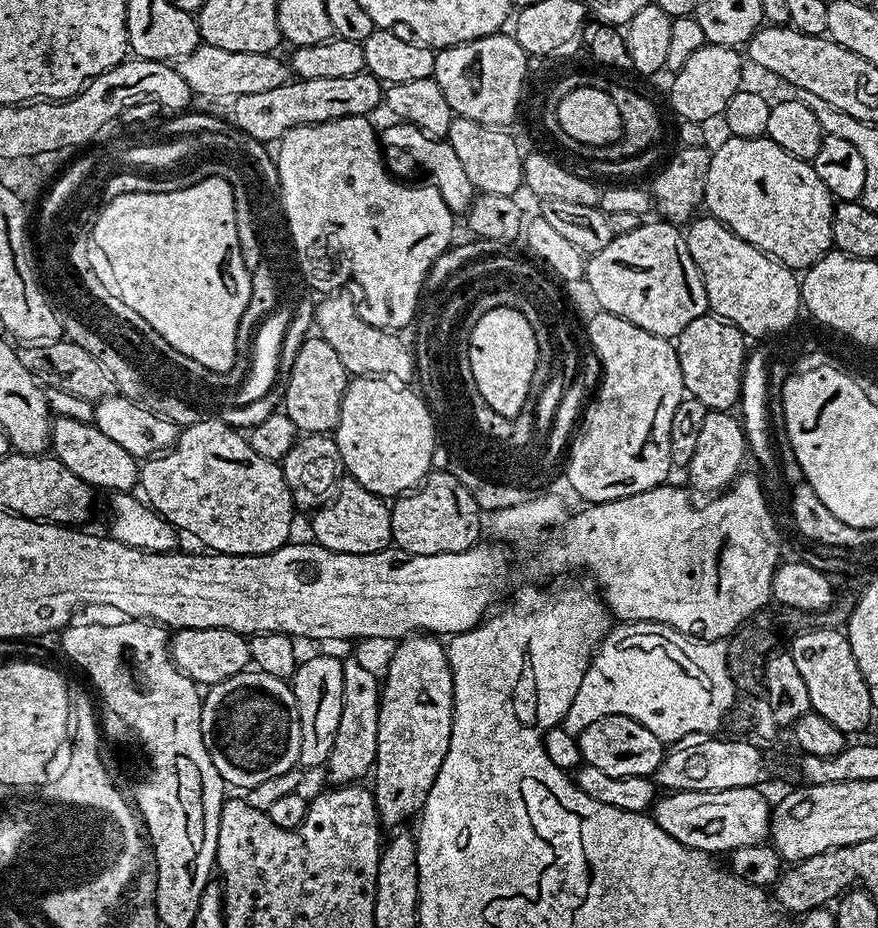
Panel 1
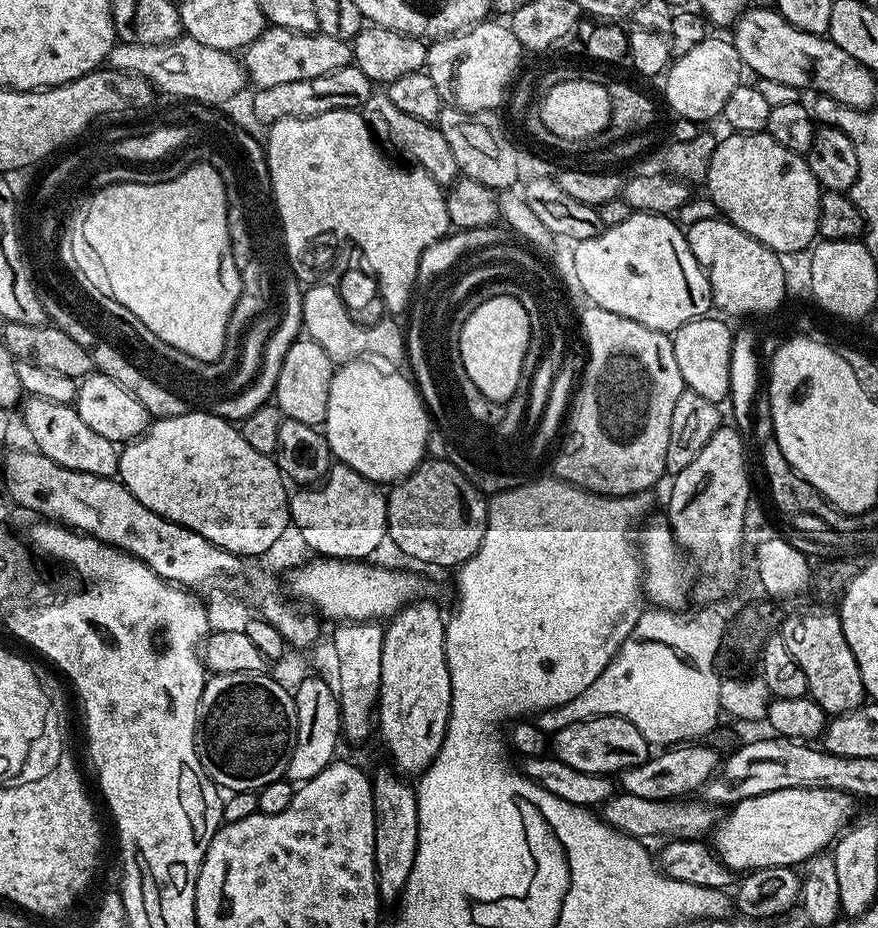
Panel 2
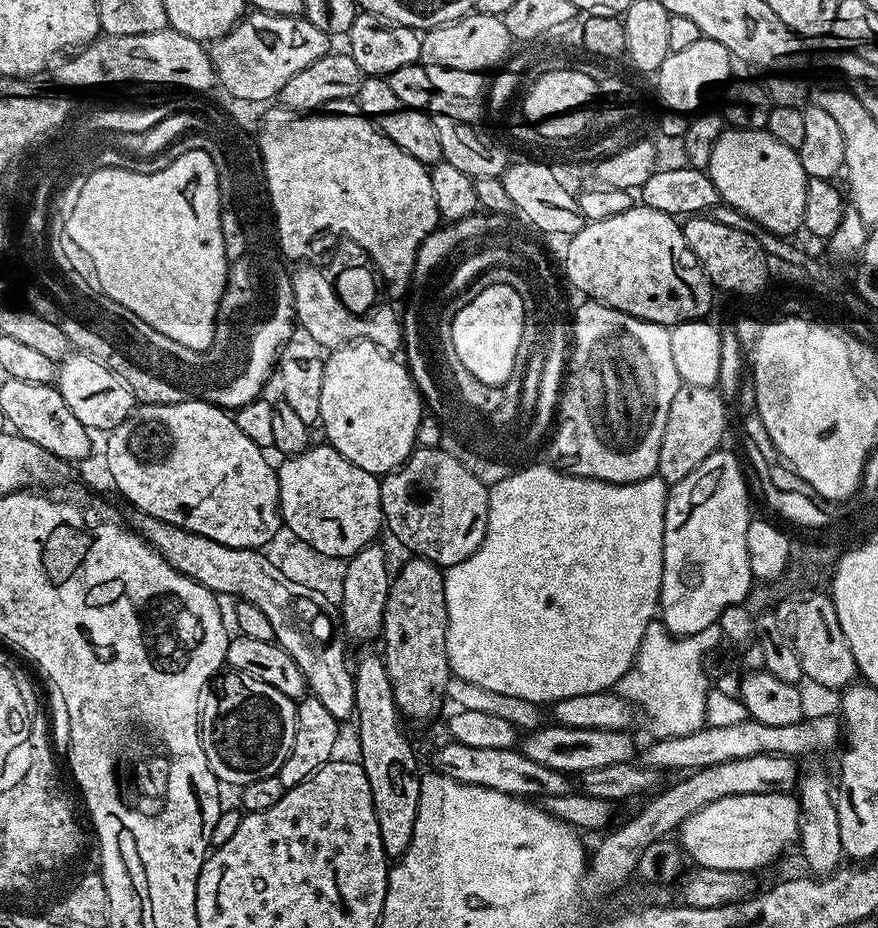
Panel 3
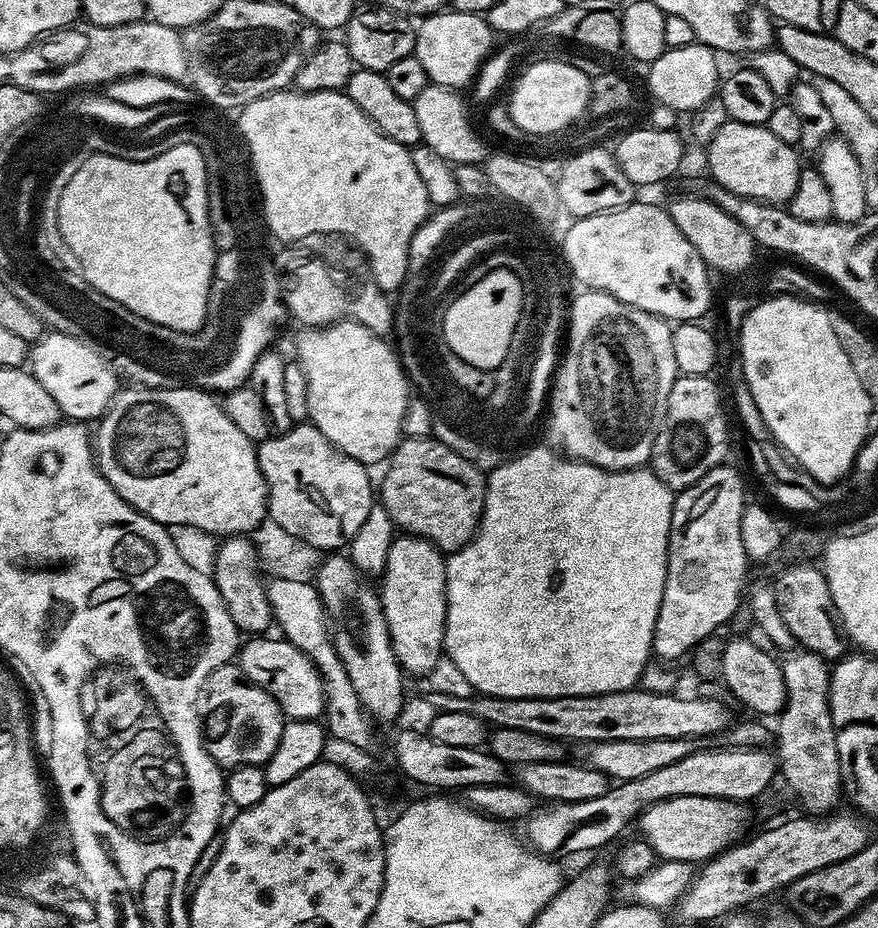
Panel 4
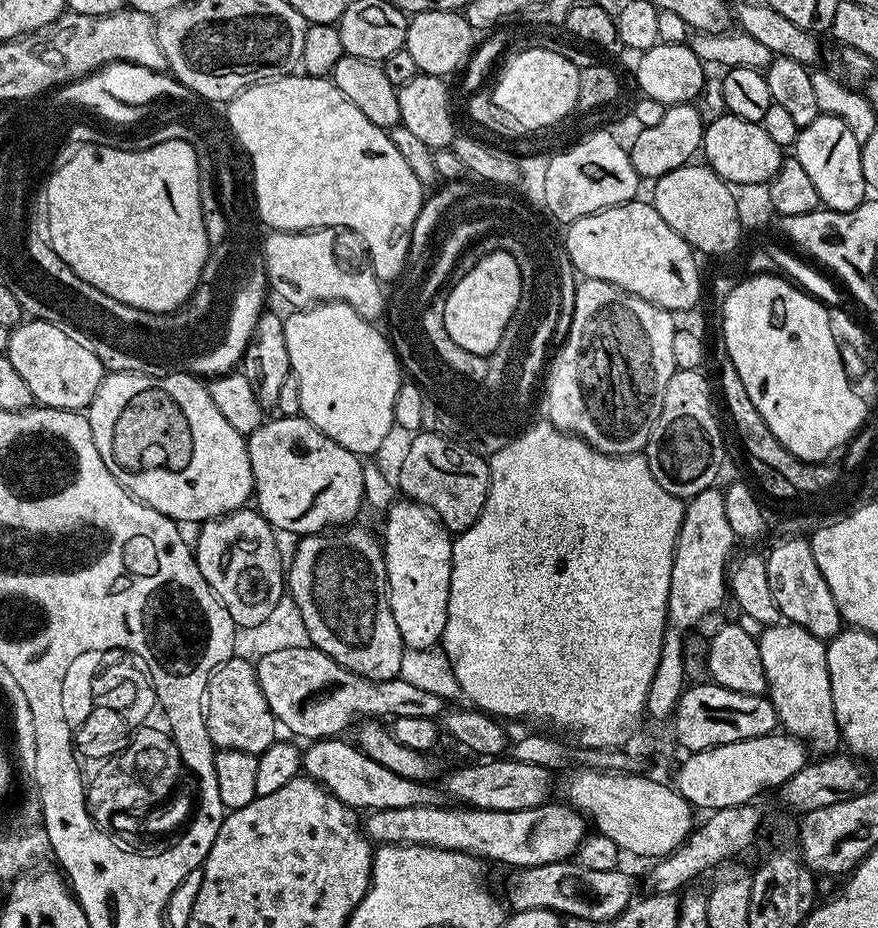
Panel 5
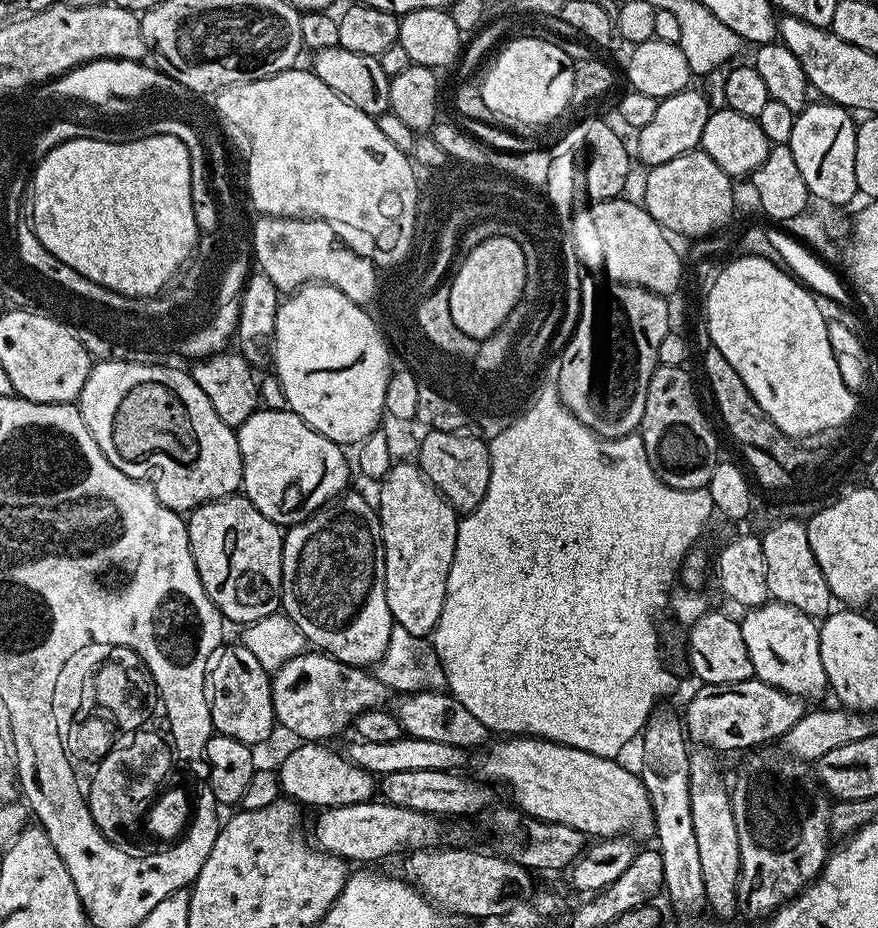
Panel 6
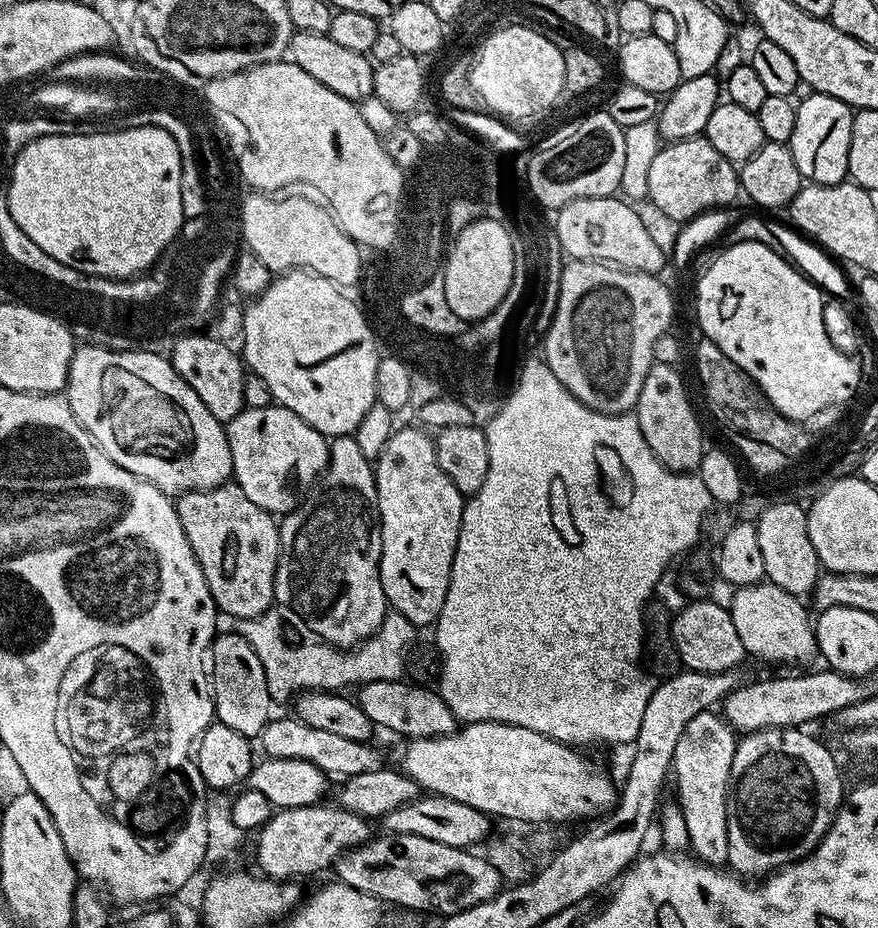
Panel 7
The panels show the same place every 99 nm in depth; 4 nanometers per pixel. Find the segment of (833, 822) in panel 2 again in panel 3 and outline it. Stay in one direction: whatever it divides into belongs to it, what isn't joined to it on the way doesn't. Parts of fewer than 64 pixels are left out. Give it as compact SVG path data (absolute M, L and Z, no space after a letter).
M767 792L766 794L742 794L730 798L718 798L702 810L690 814L678 829L678 843L687 859L693 865L727 872L755 873L755 868L772 864L788 847L797 843L800 834L802 813L800 801L787 792Z

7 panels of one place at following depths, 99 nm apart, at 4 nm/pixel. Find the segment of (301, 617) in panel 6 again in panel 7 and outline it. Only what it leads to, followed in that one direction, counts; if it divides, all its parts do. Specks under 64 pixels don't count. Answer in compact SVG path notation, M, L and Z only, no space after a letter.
M355 435L338 436L329 443L328 466L318 481L318 487L305 496L308 497L305 500L303 497L278 524L280 553L276 563L275 603L288 604L289 610L316 635L313 637L333 648L351 650L369 640L382 626L390 611L380 577L380 517L376 510L376 474L373 461L362 454Z

